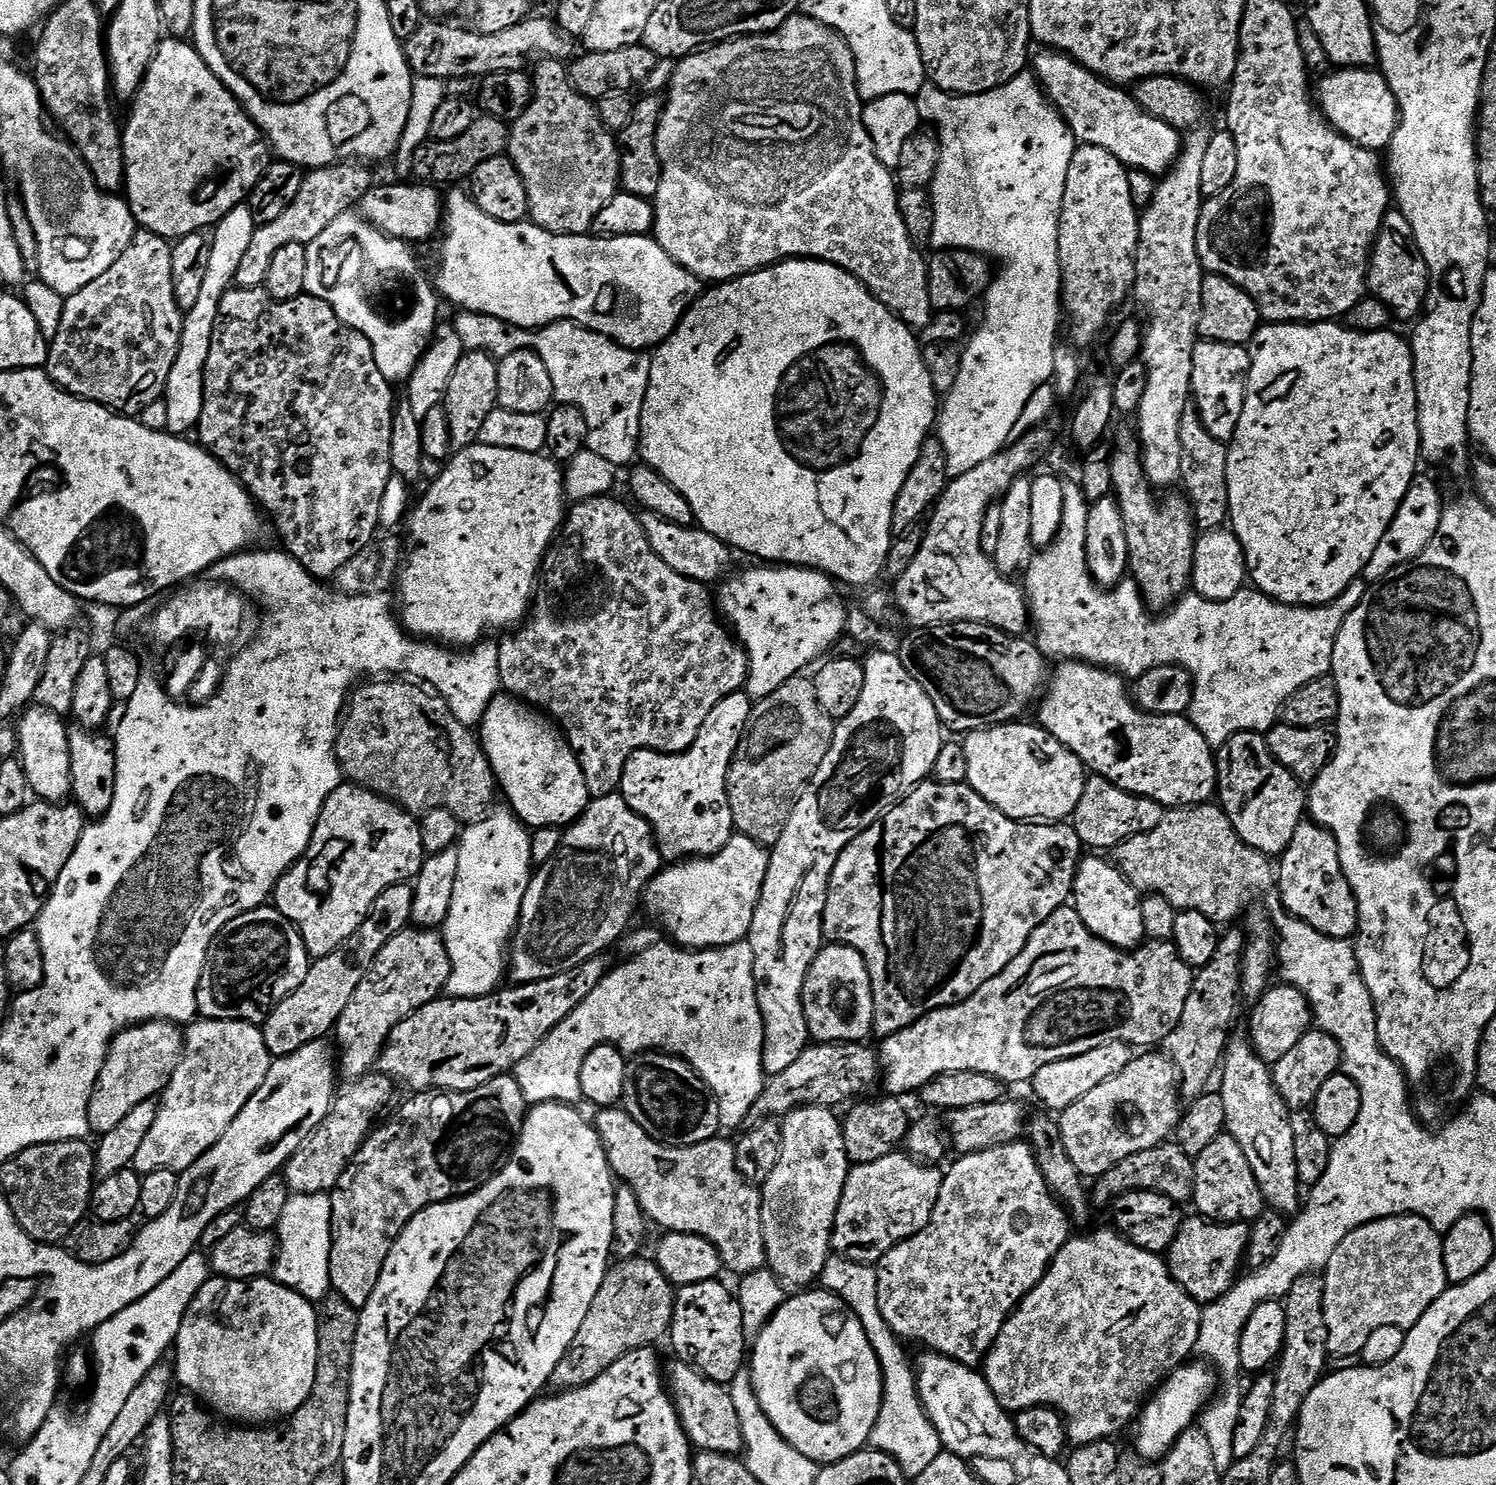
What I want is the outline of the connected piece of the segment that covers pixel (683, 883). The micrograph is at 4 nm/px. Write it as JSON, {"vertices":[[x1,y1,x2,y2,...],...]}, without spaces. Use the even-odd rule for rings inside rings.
{"vertices":[[733,835,732,841,715,856,676,862,655,873,642,893,643,907,648,907,655,923,685,950,741,943,747,937,762,894,769,853,757,840]]}

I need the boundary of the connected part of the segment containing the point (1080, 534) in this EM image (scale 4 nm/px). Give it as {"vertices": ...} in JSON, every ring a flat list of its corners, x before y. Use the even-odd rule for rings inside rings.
{"vertices":[[1076,492,1069,493,1062,514,1062,527,1056,539,1046,550,1037,551,1033,555,1023,573,1022,588,1026,593,1034,632,1036,628,1036,647,1045,658,1060,656,1056,658,1063,658,1068,662,1095,664,1097,668,1109,669,1125,678,1141,676,1150,669,1163,665,1177,666,1180,663,1180,660,1176,660,1176,656,1180,656,1180,652,1176,652,1176,644,1180,644,1180,624,1172,620,1172,616,1176,616,1176,610,1171,606,1168,611,1157,615,1160,617,1155,621,1152,620,1153,613,1144,603,1144,597,1140,595,1140,589,1132,578,1126,578,1111,590,1101,588,1088,572,1088,551,1084,549,1087,521,1088,508,1084,496]]}

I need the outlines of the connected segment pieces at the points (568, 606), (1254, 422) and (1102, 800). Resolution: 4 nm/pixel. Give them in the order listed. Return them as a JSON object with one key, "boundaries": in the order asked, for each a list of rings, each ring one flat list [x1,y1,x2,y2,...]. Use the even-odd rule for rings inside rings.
{"boundaries":[[[611,495,585,498,581,504,571,505,562,524,562,535,554,550,545,556,542,575,530,605,530,615,523,621,517,636,509,638,500,649,500,683,505,693,511,694,537,709,543,710,568,737,568,744,574,750,586,778,589,797,613,795,620,787,620,779,629,758,638,750,649,748,651,752,675,754,686,752,698,738,706,718,724,698,741,691,748,682,748,655,731,631,723,628,721,617,714,607,714,596,707,587,687,580,682,574,670,570,650,546,646,530,640,524,639,515,631,512,620,500,611,500]],[[1340,322,1323,324,1270,324,1265,323,1250,342,1252,365,1248,375,1248,393,1244,399,1242,418,1228,444,1226,486,1228,487,1228,518,1231,531,1244,547,1250,580,1259,591,1282,604,1293,606,1323,606,1339,600,1344,591,1364,575,1364,568,1374,558,1382,534,1394,522,1406,490,1418,476,1416,463,1421,463,1420,427,1418,426,1418,398,1416,375,1412,361,1412,345,1407,339,1395,336,1392,330,1382,332,1353,332]],[[1092,774,1084,781,1082,798,1074,813,1074,827,1085,849,1116,850,1127,840,1132,840,1135,836,1145,836,1147,832,1157,828,1164,820,1165,811,1165,805,1145,796,1135,796,1133,792,1127,792,1117,784,1111,784,1106,778]]]}

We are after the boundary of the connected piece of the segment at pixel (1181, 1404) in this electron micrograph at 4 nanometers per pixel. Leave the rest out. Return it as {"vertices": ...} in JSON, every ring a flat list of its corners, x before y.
{"vertices":[[1174,1368,1168,1373,1167,1379,1145,1401,1140,1416,1137,1417,1135,1451,1140,1457,1153,1463,1161,1463,1168,1456,1174,1441,1193,1423,1192,1416,1202,1411,1206,1404,1215,1396,1218,1380,1212,1374,1202,1374,1199,1378,1190,1378,1186,1370]]}

